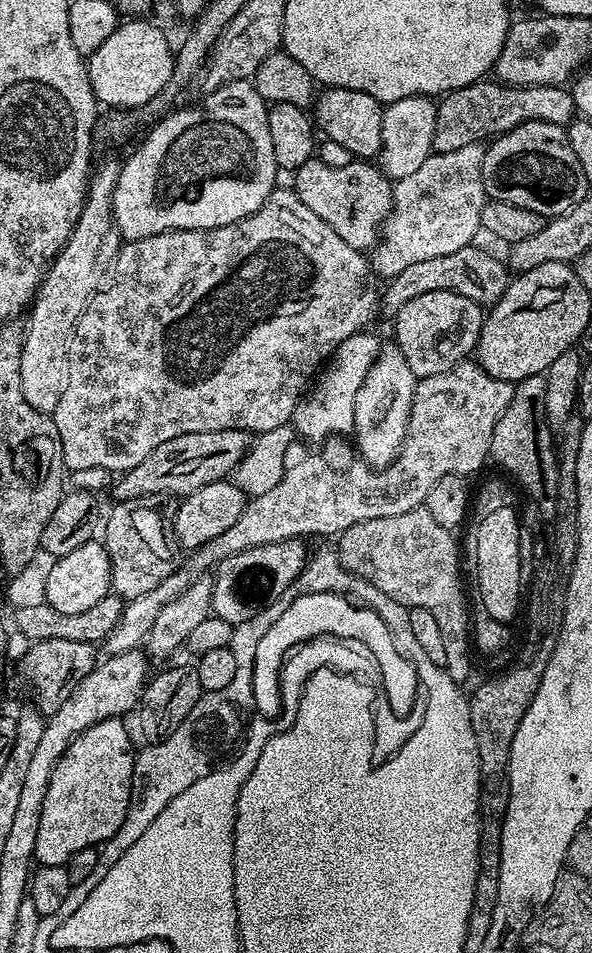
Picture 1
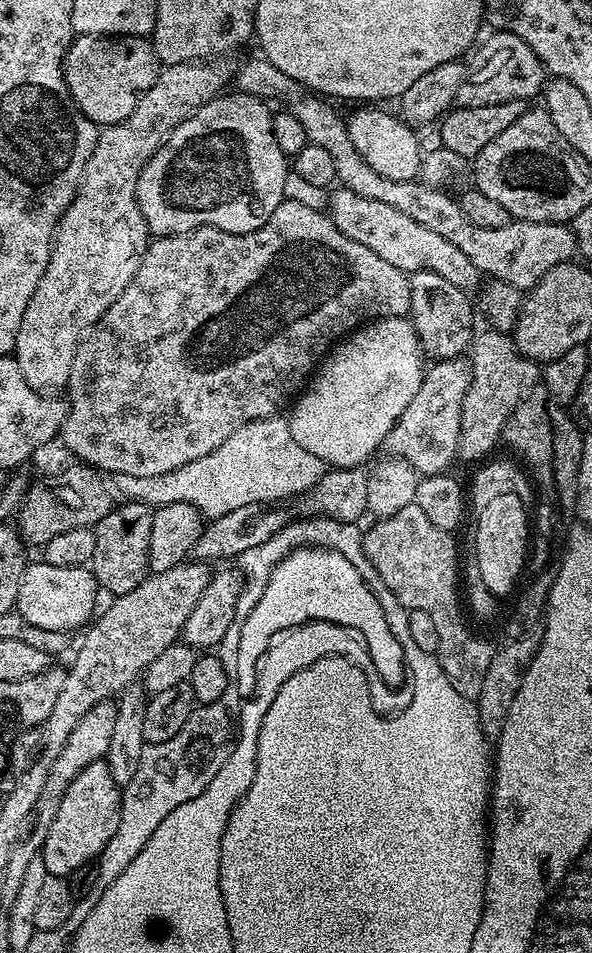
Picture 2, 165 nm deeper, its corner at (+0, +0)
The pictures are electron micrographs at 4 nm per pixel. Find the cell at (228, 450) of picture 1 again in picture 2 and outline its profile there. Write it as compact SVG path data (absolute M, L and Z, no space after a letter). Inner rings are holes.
M72 462L69 468L27 485L18 517L20 535L29 545L43 546L50 542L50 538L66 530L92 528L102 518L106 518L106 514L110 514L114 506L112 496L114 492L109 481L97 469Z

